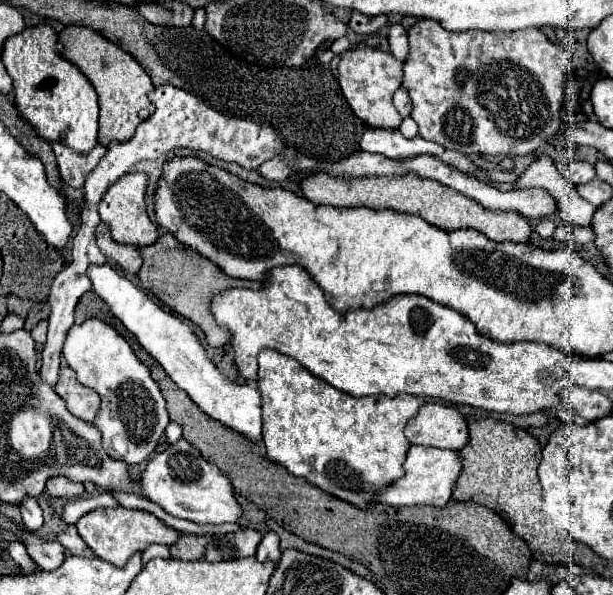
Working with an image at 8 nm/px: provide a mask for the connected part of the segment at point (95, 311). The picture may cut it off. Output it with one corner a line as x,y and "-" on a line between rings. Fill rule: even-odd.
95,292
83,294
83,298
79,300
79,308
77,308
75,314
77,314
77,316
75,316
77,322
83,322
83,320
87,320
87,318
99,318
99,320
111,324
119,334
129,336
127,330
123,328
123,324
121,324
115,316
111,316
111,312
107,310
107,306
103,306
103,300
101,300

